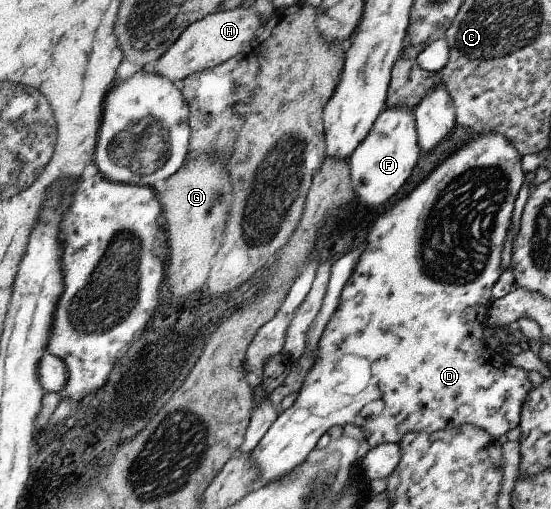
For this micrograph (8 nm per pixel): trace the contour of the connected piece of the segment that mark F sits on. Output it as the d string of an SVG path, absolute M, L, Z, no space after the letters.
M386 107L369 137L348 160L354 195L366 205L384 205L410 179L418 159L420 147L417 143L416 119L413 113L406 109Z

